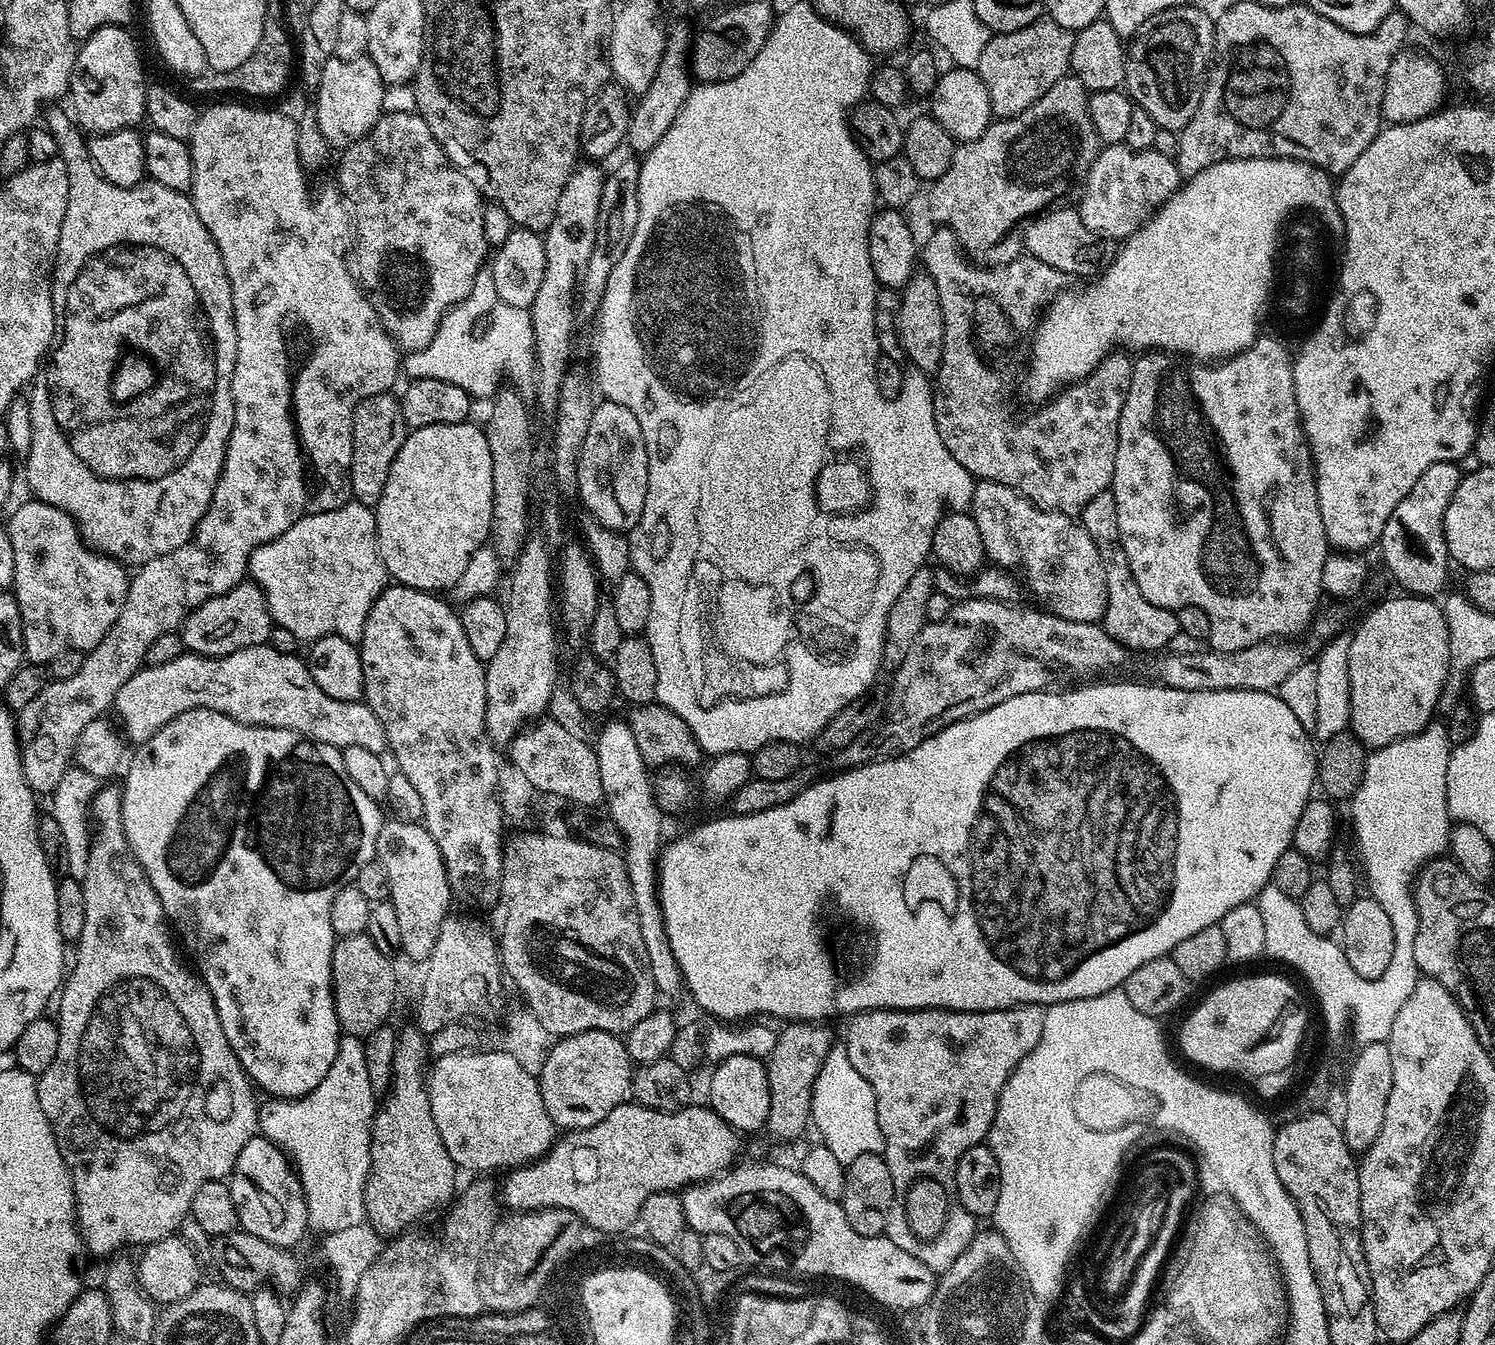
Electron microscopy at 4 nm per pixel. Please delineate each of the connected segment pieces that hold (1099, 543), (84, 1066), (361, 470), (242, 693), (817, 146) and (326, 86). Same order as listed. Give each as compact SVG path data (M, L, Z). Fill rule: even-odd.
M1112 491L1098 494L1098 498L1090 498L1090 502L1086 502L1086 506L1079 512L1078 520L1089 532L1091 541L1097 546L1102 570L1105 572L1108 597L1102 627L1106 630L1106 634L1110 634L1110 638L1117 640L1132 654L1163 653L1168 647L1170 638L1174 638L1174 634L1180 632L1178 618L1171 608L1154 606L1154 602L1146 602L1142 590L1138 590L1138 582L1134 582L1134 574L1130 574L1130 562L1126 562L1126 550L1122 550L1122 542L1118 534L1118 514Z
M112 782L105 783L93 796L90 820L94 825L94 835L89 846L86 876L82 881L86 894L86 926L82 930L82 938L74 944L77 965L67 973L58 993L61 1008L54 1017L58 1026L58 1058L50 1062L50 1070L46 1070L36 1081L38 1102L42 1102L42 1114L46 1114L54 1130L58 1150L72 1179L76 1199L76 1225L80 1228L83 1247L87 1251L89 1248L96 1256L104 1256L103 1258L127 1249L124 1248L127 1244L147 1246L173 1235L177 1231L176 1227L183 1220L189 1219L198 1186L202 1186L202 1182L231 1177L238 1162L238 1154L242 1154L242 1146L246 1146L246 1142L250 1142L250 1138L258 1132L258 1099L256 1100L254 1085L244 1073L234 1050L230 1050L230 1042L226 1042L226 1033L222 1031L222 1022L218 1022L218 1010L214 1006L210 990L199 975L190 970L187 963L184 965L180 961L180 956L172 945L173 933L162 910L162 902L158 894L154 894L154 886L150 886L138 858L132 852L130 842L124 837L124 794L114 785Z
M383 392L361 400L352 415L352 457L348 471L355 503L374 506L380 501L382 490L386 490L386 478L390 478L390 466L409 431L395 395Z
M269 643L250 646L246 650L234 650L234 654L225 656L200 656L197 652L185 651L184 655L174 658L172 662L142 666L132 675L130 682L126 682L122 690L118 690L114 713L116 712L118 724L120 719L119 727L123 735L129 741L143 742L158 734L158 730L162 730L166 722L178 718L178 714L195 708L214 710L218 714L234 718L240 724L255 724L257 728L294 730L308 740L341 750L350 746L363 746L371 752L383 753L388 746L386 730L382 730L378 714L370 710L367 702L342 702L338 698L330 698L330 694L324 693L318 687L318 682L314 682L307 663L299 655L279 653Z
M804 2L804 4L792 4L785 12L781 11L777 15L776 23L773 24L770 34L766 38L766 46L762 46L762 50L758 50L754 62L750 62L750 66L746 66L746 70L742 70L740 76L735 76L726 82L718 82L717 84L697 83L693 87L691 94L686 98L682 110L678 110L678 118L674 118L674 126L670 126L670 130L666 130L662 142L658 142L658 146L654 146L654 150L650 150L643 157L640 164L640 177L638 178L638 226L634 230L634 238L630 238L630 246L626 246L626 254L622 254L618 266L614 266L614 270L610 270L610 282L606 282L606 290L600 303L598 313L600 329L596 332L597 381L595 380L595 383L598 385L599 395L601 392L601 397L604 400L618 402L618 406L626 406L626 410L630 410L630 414L634 414L634 418L638 418L638 426L642 426L642 438L646 438L646 454L648 455L648 485L646 486L646 502L642 506L642 518L632 527L632 531L627 537L631 571L638 573L640 576L641 574L664 574L664 572L670 572L670 574L674 574L674 576L670 576L670 582L678 584L680 578L685 578L688 575L690 565L694 562L692 554L696 550L696 543L701 539L706 542L709 550L714 550L720 562L736 562L736 564L752 562L754 568L756 568L756 564L772 568L772 576L802 576L802 580L808 580L808 564L800 564L802 562L800 554L804 550L808 550L808 544L804 544L804 536L829 536L834 540L848 539L856 544L860 543L876 556L876 561L880 564L880 576L877 578L876 588L873 590L873 601L870 602L871 611L869 615L864 616L862 646L858 650L858 654L850 662L842 663L842 666L830 666L829 663L821 663L817 659L802 654L802 650L799 649L791 649L788 655L778 655L770 661L739 661L735 660L732 654L724 656L724 646L722 646L722 643L718 644L721 640L712 640L710 638L712 632L706 630L706 624L700 624L700 618L702 618L700 612L702 612L702 606L710 610L712 600L716 600L716 596L718 598L724 597L727 594L727 587L730 586L730 582L718 582L718 584L712 584L712 582L710 584L708 582L702 584L702 582L696 582L696 580L694 580L694 584L686 582L686 588L680 588L677 603L652 602L650 604L650 622L648 626L677 626L677 630L674 632L660 632L654 638L646 638L650 650L654 654L654 666L658 666L656 700L663 708L669 708L674 714L678 714L678 718L682 718L682 722L686 722L686 726L690 726L694 738L700 743L701 753L708 755L709 752L709 757L712 758L727 752L746 752L751 754L756 749L766 746L775 740L789 740L791 744L799 745L803 745L805 743L804 740L808 740L808 742L815 741L822 729L834 718L834 714L838 714L838 710L850 706L850 702L854 702L854 698L858 698L869 691L875 685L872 683L875 682L876 675L879 674L880 668L882 669L884 664L886 618L890 618L890 606L894 606L894 601L898 599L898 594L902 594L902 589L906 586L906 582L910 582L910 578L914 578L916 571L925 567L927 560L924 559L929 559L932 556L934 530L940 520L943 519L945 513L967 513L972 507L972 495L974 494L977 481L968 473L966 466L962 466L962 462L958 462L958 458L954 458L954 454L950 454L950 450L946 450L946 442L942 442L942 438L938 434L938 422L934 422L934 410L932 407L907 408L902 402L903 399L887 400L878 390L876 360L882 355L878 338L875 334L878 285L874 278L874 266L870 266L870 250L868 249L868 231L870 230L870 222L878 211L878 197L874 184L874 174L872 173L874 167L873 161L869 160L868 155L860 149L858 142L852 136L849 120L852 109L869 95L869 88L874 73L874 65L872 66L872 63L874 63L873 57L856 41L852 33L847 32L839 24L830 23L825 16L818 14L812 8L811 3ZM700 484L704 484L704 512L700 512L700 532L696 532L696 495L700 492Z
M367 55L353 60L333 58L326 62L320 84L314 90L314 107L318 130L322 130L322 138L326 138L329 146L343 150L371 132L384 112L385 87L382 74L378 74L378 66L374 66L374 62L368 59Z

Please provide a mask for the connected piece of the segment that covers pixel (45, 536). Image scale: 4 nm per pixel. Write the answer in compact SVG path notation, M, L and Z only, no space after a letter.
M28 498L25 504L11 509L12 517L6 521L10 543L14 548L14 576L11 587L22 614L24 627L24 655L33 665L44 666L58 658L62 650L89 652L118 622L122 606L128 597L130 579L125 565L110 556L102 556L92 551L80 536L76 521L60 508L43 504L41 500Z

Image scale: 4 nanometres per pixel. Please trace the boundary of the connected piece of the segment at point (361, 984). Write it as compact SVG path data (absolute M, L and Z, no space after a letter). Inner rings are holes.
M366 934L341 936L332 955L332 997L341 1033L361 1038L384 1024L396 1004L396 968L393 957L382 954Z

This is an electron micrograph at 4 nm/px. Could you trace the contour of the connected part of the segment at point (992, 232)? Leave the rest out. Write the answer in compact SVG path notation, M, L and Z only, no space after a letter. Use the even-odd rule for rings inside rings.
M1074 75L1063 76L1038 102L1022 114L993 119L991 126L973 140L957 143L954 158L938 179L931 181L927 194L937 225L946 227L956 236L961 249L967 253L984 252L992 248L1019 220L1027 221L1051 209L1072 187L1088 177L1090 166L1101 150L1100 139L1090 122L1088 89Z

